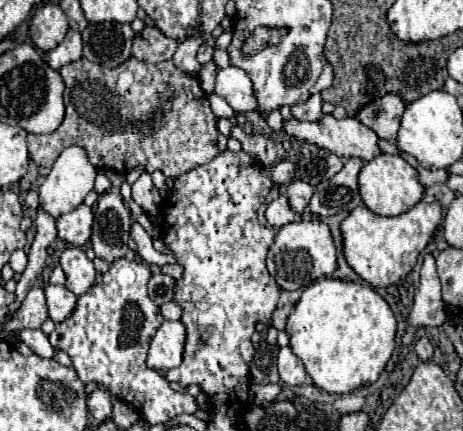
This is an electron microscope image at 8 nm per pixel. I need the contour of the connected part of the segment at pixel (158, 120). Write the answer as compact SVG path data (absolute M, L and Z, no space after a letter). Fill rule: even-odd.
M85 57L73 61L59 69L65 91L65 119L49 135L27 135L29 155L37 165L51 167L57 155L69 145L85 145L89 161L99 169L113 169L117 173L129 173L135 167L147 167L149 173L159 169L165 177L177 177L183 171L189 171L205 161L211 161L217 153L227 149L227 137L217 129L217 117L213 115L207 93L203 91L195 73L181 71L171 59L163 63L145 63L135 57L129 57L119 67L101 67L87 61Z

